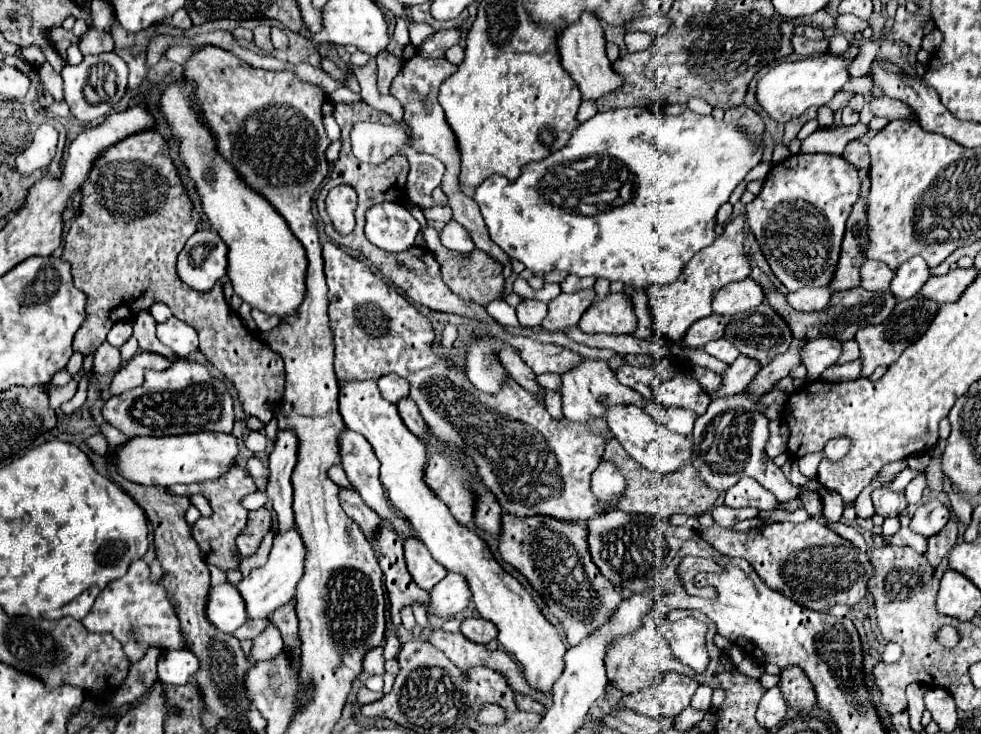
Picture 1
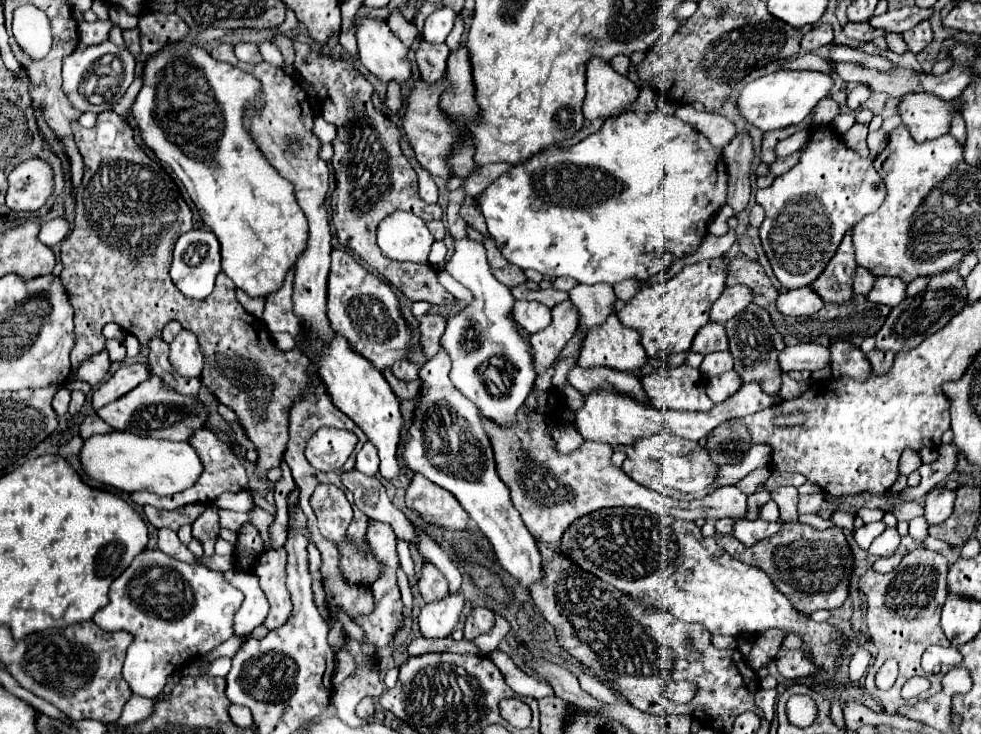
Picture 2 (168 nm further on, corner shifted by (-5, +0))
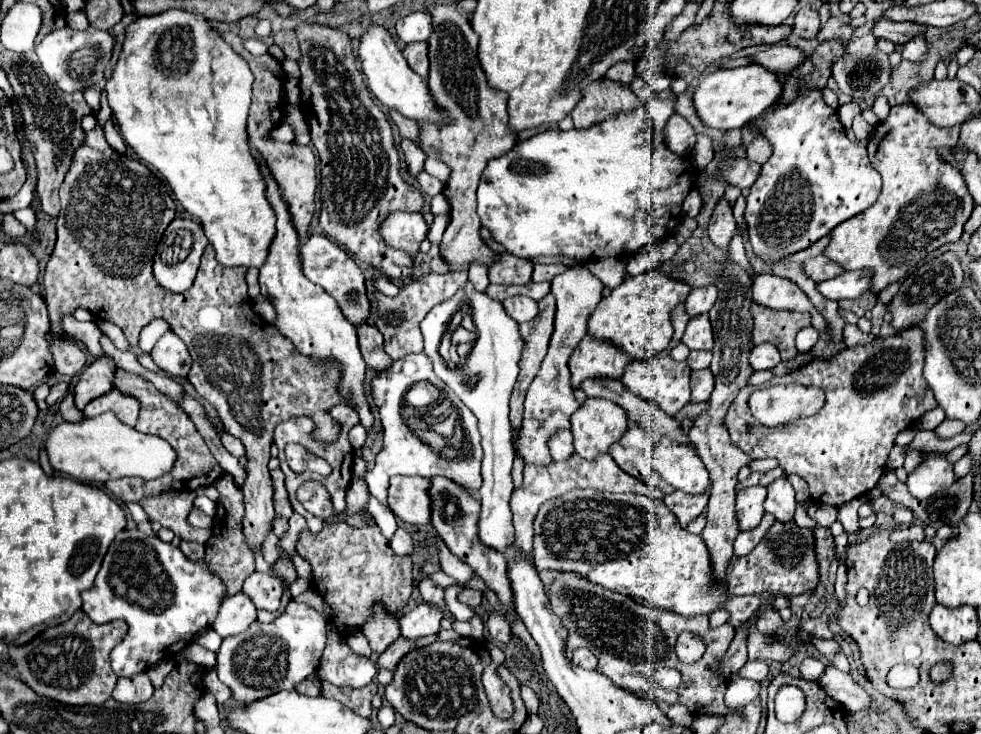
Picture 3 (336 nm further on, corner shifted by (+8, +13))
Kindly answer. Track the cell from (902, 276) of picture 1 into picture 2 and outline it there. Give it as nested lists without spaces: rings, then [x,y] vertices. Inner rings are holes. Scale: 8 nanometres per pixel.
[[[877,277],[873,289],[865,295],[865,299],[869,299],[869,303],[895,307],[905,299],[905,283],[895,277]]]

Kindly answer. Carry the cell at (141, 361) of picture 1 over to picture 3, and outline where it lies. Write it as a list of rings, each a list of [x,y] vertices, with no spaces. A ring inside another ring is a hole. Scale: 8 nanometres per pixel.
[[[102,356],[96,362],[92,362],[80,376],[76,388],[74,388],[74,400],[80,410],[84,406],[98,398],[100,394],[106,394],[108,390],[114,388],[114,372],[116,372],[116,362],[110,356]]]

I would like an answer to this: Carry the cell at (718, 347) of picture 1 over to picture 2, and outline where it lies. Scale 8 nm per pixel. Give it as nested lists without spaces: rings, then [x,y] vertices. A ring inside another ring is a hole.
[[[719,351],[719,353],[709,353],[705,355],[699,371],[701,375],[705,377],[715,377],[715,375],[721,375],[725,371],[731,371],[733,369],[733,357],[729,351]]]

